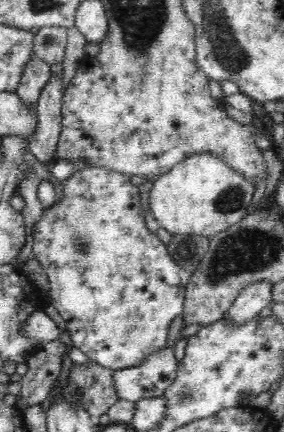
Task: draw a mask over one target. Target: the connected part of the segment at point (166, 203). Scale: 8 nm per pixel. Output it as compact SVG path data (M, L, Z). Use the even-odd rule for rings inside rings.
M201 150L189 154L170 170L153 179L149 212L157 219L160 227L171 235L197 234L210 238L245 217L252 209L254 190L253 180L233 169L221 154Z

